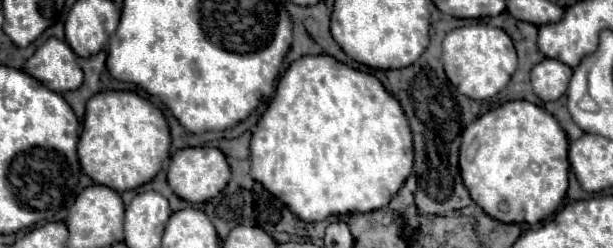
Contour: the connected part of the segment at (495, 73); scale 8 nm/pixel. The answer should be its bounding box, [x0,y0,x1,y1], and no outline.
[443,25,517,99]

